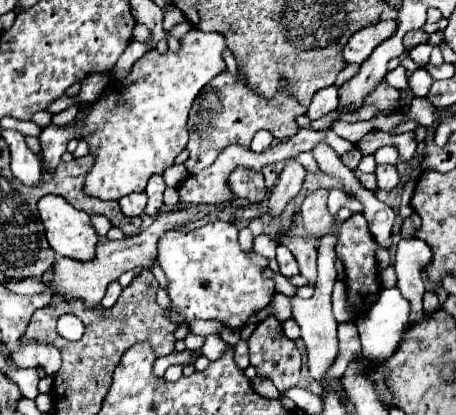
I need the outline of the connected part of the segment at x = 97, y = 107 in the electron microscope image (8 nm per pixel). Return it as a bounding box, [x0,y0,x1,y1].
[74,28,226,200]

